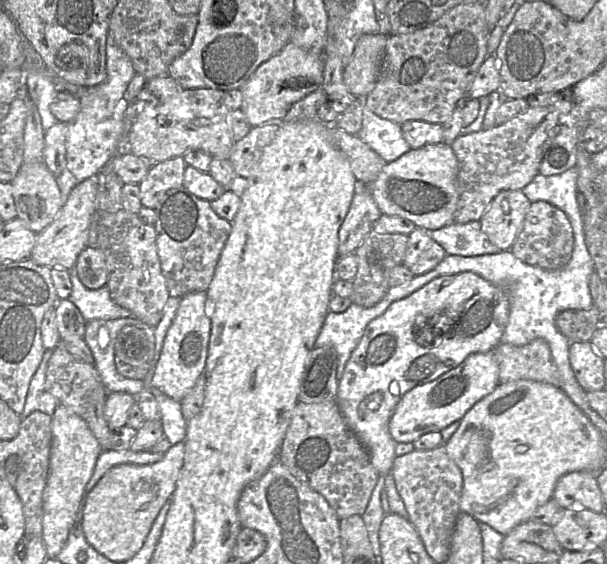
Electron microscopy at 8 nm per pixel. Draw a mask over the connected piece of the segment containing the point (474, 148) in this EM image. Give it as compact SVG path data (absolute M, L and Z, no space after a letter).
M554 106L529 107L507 122L488 130L460 134L450 147L458 160L457 208L453 222L480 221L491 201L504 190L522 190L539 174L544 143L554 127L564 120Z

